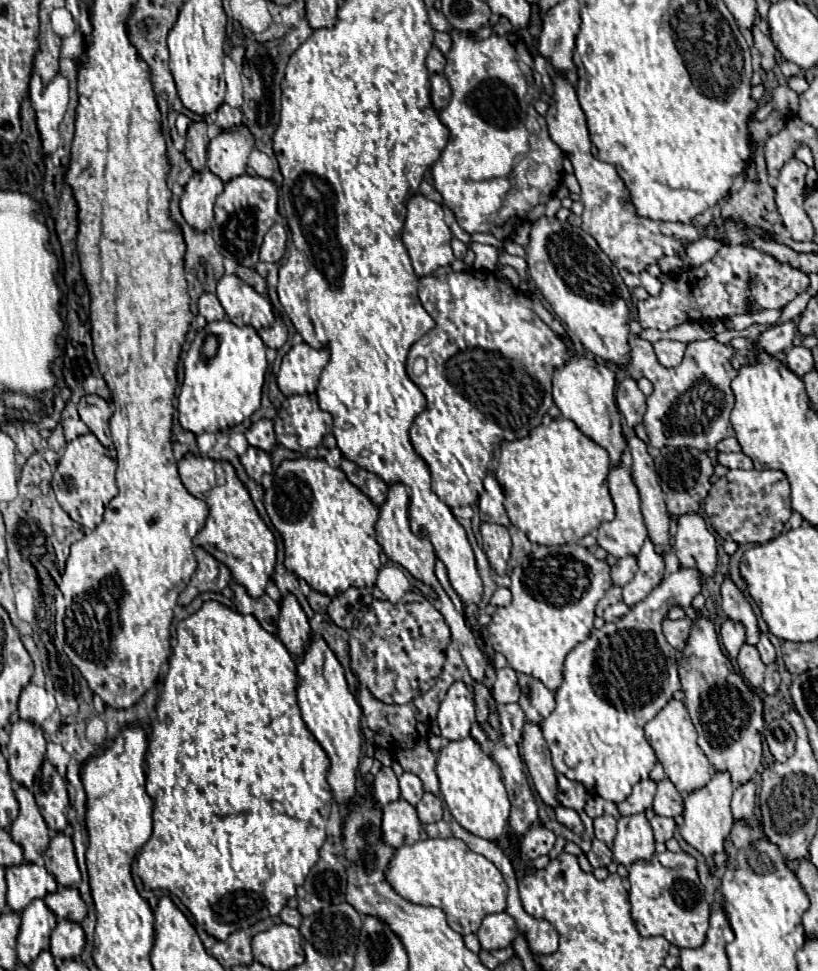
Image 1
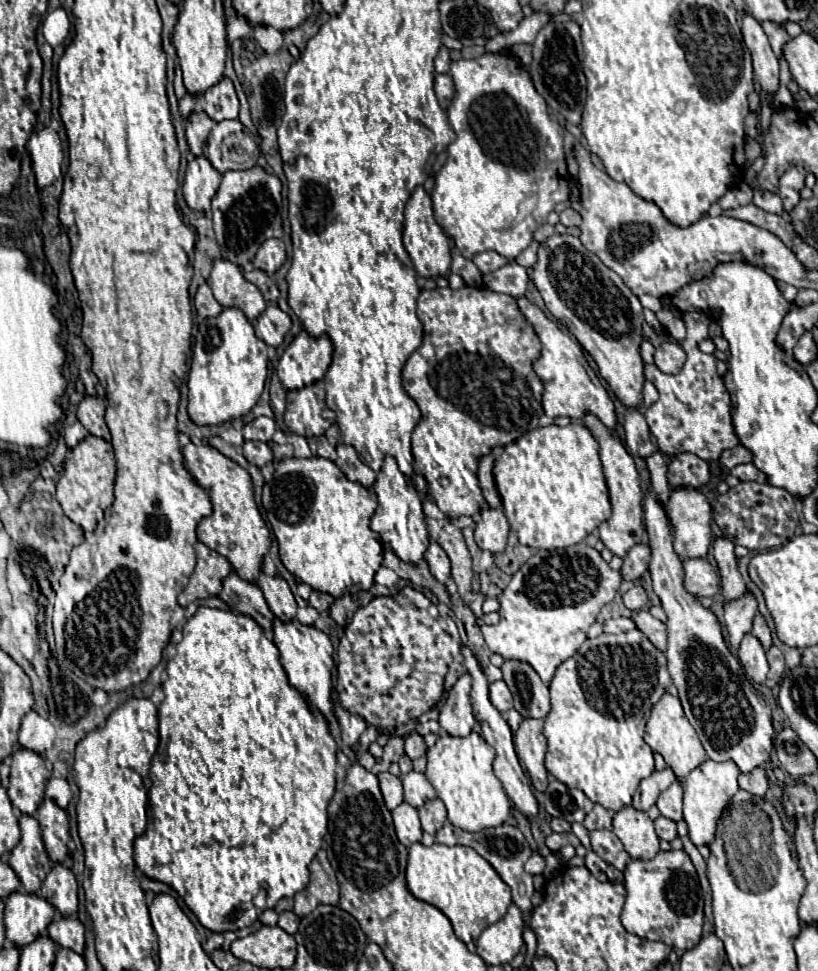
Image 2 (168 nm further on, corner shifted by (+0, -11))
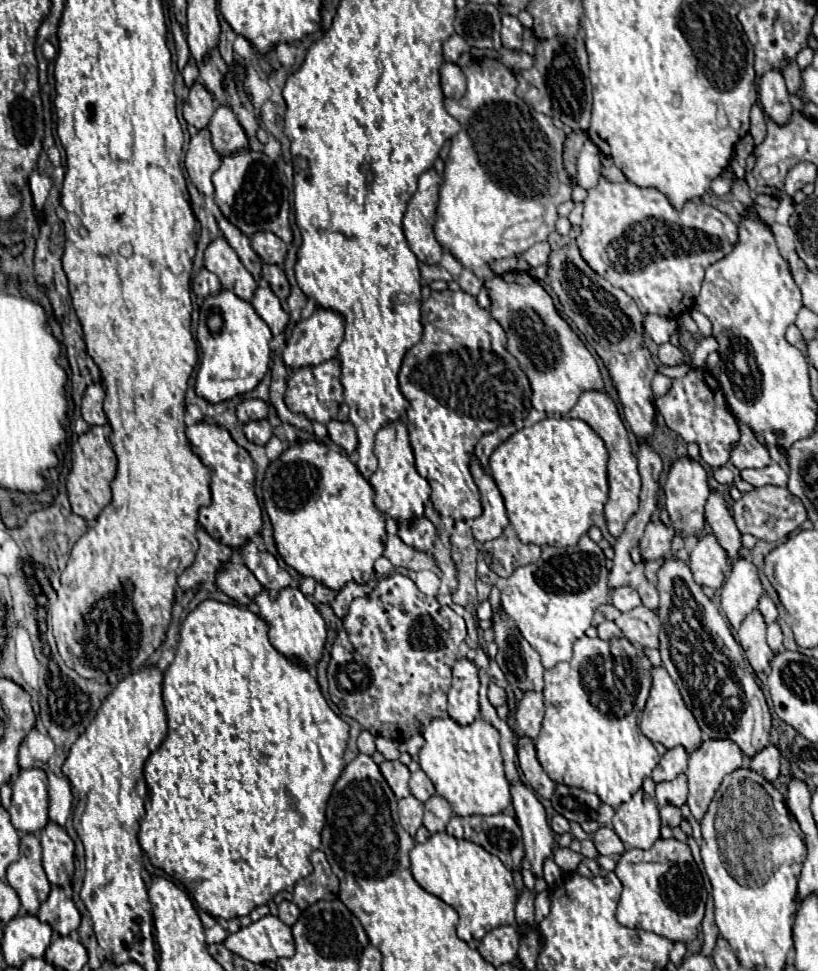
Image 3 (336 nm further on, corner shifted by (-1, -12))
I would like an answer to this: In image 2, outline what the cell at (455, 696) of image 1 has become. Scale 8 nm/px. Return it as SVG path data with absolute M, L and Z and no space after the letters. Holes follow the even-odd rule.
M465 674L451 688L451 692L447 696L447 702L445 702L445 708L439 714L439 726L449 736L465 738L467 734L471 734L471 730L475 726L475 718L473 718L473 712L471 712L469 690L471 690L471 676Z

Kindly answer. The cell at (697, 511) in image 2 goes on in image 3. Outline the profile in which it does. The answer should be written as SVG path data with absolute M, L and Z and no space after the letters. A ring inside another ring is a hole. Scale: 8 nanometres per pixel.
M680 457L672 463L668 479L664 483L664 495L666 495L666 511L670 515L672 527L676 531L682 531L686 535L700 535L704 527L704 503L710 495L710 487L706 483L706 471L704 467L690 459L690 457Z

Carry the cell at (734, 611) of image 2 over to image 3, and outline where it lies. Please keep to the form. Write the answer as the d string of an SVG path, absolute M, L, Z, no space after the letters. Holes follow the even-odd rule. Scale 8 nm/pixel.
M738 557L732 565L732 573L722 585L722 609L734 629L740 627L744 617L758 607L758 599L764 587L758 577L756 565L750 557Z

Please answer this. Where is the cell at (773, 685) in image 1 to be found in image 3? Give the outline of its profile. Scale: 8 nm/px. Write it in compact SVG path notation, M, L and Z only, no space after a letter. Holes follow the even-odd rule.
M778 621L770 623L768 625L768 645L774 653L778 653L782 649L782 631L780 631L780 625Z

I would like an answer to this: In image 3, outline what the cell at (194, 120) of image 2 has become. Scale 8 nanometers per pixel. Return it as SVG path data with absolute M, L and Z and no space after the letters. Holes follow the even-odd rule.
M194 83L188 91L188 99L184 101L184 109L182 115L186 119L188 125L194 125L196 129L204 129L214 113L214 101L212 101L212 93L202 85L202 83Z

